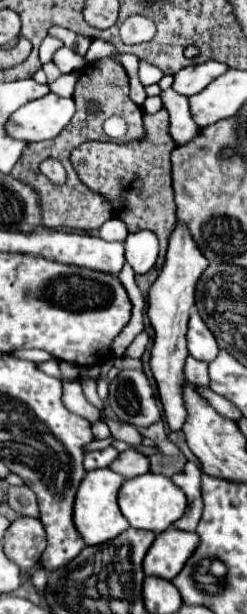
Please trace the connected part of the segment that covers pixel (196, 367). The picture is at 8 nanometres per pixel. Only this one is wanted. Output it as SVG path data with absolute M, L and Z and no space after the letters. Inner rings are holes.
M188 357L186 365L184 365L184 373L192 385L208 385L208 363Z

